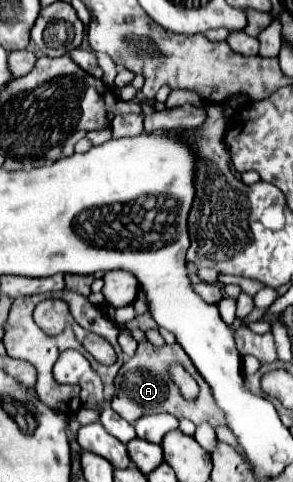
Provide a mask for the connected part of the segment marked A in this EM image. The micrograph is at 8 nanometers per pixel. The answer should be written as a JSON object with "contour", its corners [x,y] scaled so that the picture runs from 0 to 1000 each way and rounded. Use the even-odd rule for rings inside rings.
{"contour":[[[471,710],[471,726],[464,734],[423,751],[423,759],[410,763],[410,772],[396,776],[396,788],[389,788],[389,801],[396,801],[396,813],[389,813],[389,826],[382,826],[382,846],[423,867],[437,871],[444,880],[464,876],[471,867],[498,863],[498,859],[539,859],[539,855],[573,855],[601,867],[642,867],[655,871],[662,880],[689,880],[689,876],[710,876],[724,880],[730,888],[737,884],[765,884],[765,859],[751,859],[751,851],[737,846],[730,830],[724,830],[724,813],[710,805],[710,797],[696,793],[696,784],[669,772],[655,747],[642,747],[642,734],[608,718],[608,714],[560,714],[546,722],[519,718],[512,710]],[[587,751],[614,751],[648,776],[655,784],[676,793],[683,801],[683,817],[669,826],[669,834],[635,834],[614,813],[601,813],[601,805],[587,801],[587,788],[573,784],[573,755]]]}

